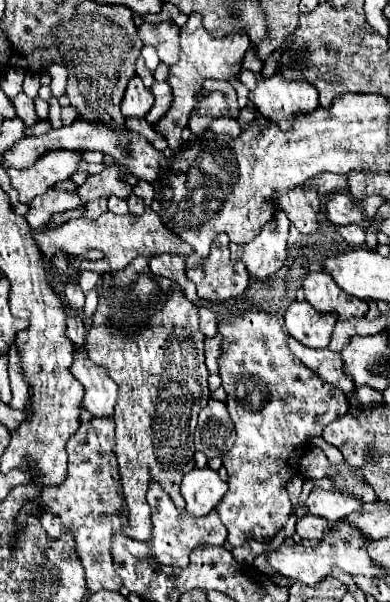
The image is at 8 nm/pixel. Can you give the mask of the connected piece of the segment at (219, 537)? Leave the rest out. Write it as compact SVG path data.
M151 481L149 489L149 507L153 507L153 541L149 543L153 549L153 557L163 563L163 565L173 565L173 567L187 567L189 565L189 553L197 545L223 545L227 541L227 529L223 521L219 521L219 515L213 511L207 517L193 519L185 509L175 507L171 497L159 487L157 481Z

